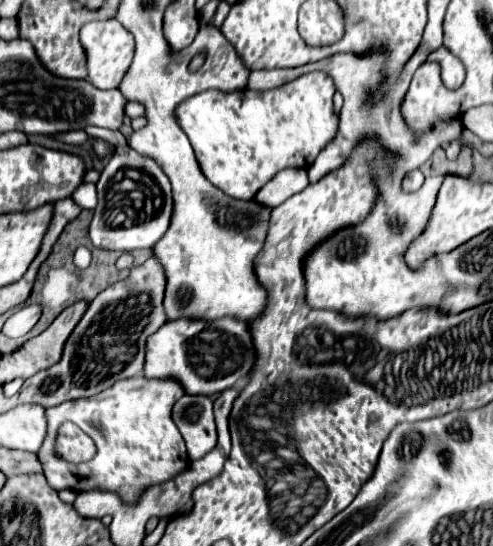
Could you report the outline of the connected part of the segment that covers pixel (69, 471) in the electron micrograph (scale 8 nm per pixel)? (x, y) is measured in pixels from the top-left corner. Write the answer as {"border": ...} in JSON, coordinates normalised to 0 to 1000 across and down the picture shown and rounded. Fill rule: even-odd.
{"border":[[[272,689],[231,700],[187,729],[158,729],[126,736],[93,751],[97,799],[77,824],[85,842],[97,842],[97,857],[114,857],[114,894],[150,894],[158,901],[174,894],[223,894],[239,901],[256,919],[276,919],[284,901],[320,883],[345,879],[377,857],[381,835],[373,806],[349,773],[349,744],[373,722],[373,711],[353,692],[296,692]],[[130,773],[150,773],[195,810],[195,835],[178,850],[146,850],[114,839],[114,795]]]}

